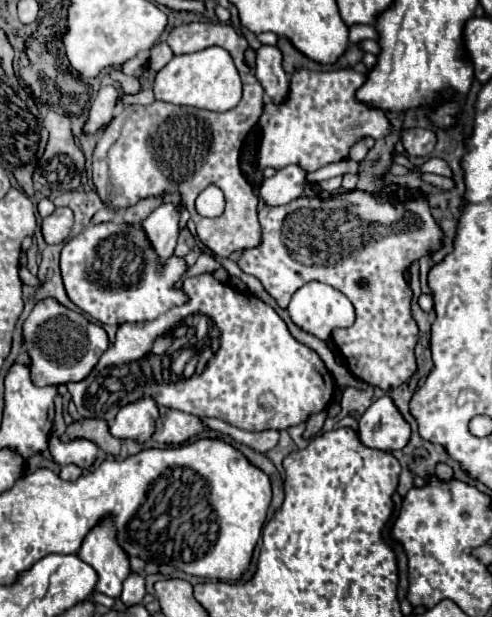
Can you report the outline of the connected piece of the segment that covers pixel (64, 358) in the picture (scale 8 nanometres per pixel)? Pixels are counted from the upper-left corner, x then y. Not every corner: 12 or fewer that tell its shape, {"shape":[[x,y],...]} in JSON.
{"shape":[[51,299],[23,325],[39,387],[81,381],[109,347],[101,325]]}

